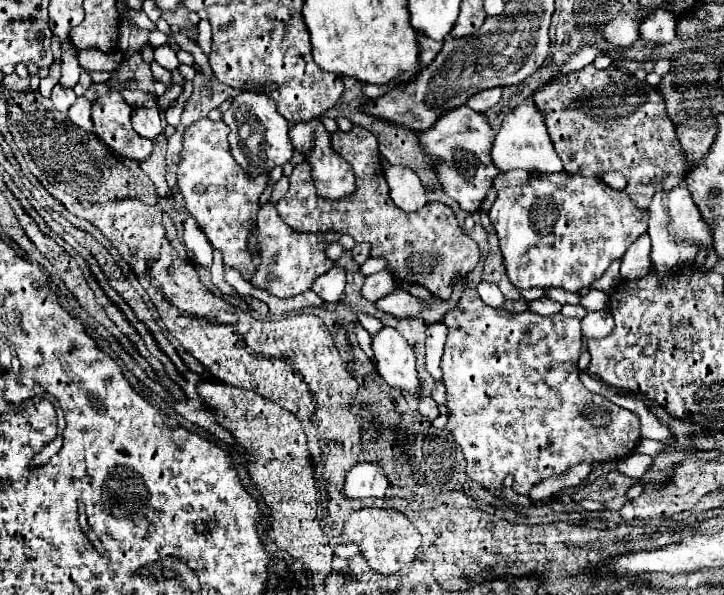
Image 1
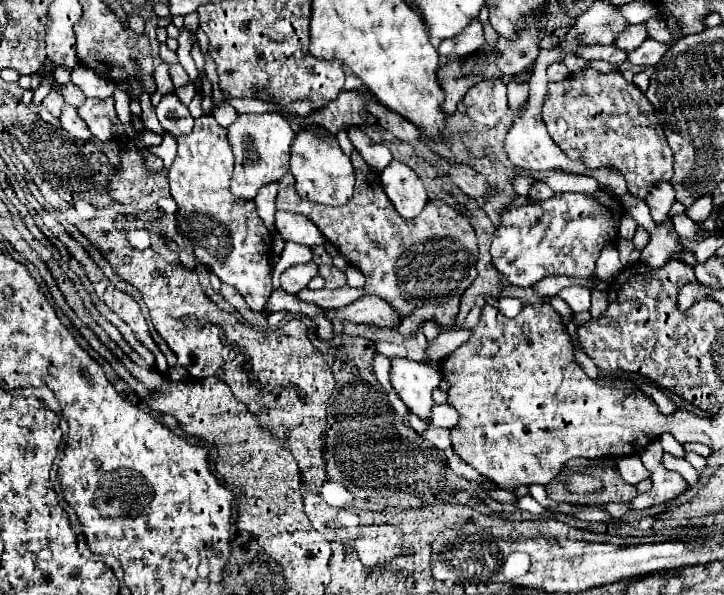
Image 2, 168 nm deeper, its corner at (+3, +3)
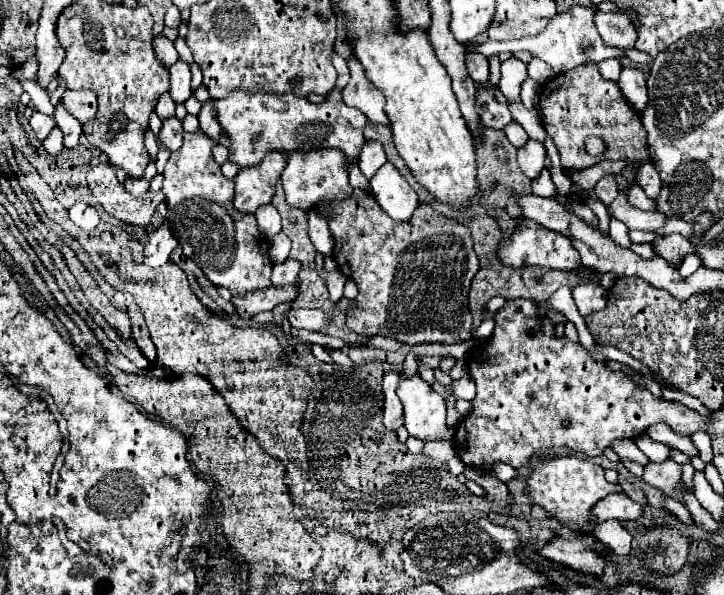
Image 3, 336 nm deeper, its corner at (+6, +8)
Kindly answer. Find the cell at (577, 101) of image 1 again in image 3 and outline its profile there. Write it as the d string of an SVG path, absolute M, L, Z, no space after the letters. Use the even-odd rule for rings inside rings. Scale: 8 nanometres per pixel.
M582 64L544 84L540 92L540 116L544 130L554 138L564 168L580 170L600 160L624 160L636 170L636 164L652 160L646 130L642 126L642 114L626 102L618 82L602 78L594 64ZM588 136L604 140L606 152L602 156L590 156L586 152L584 140Z

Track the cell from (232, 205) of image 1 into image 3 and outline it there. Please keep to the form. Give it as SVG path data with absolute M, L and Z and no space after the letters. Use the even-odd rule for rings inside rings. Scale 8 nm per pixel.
M198 128L192 134L184 134L182 148L172 152L162 172L162 192L168 204L166 222L184 254L204 270L214 286L228 288L232 296L244 296L248 292L266 290L272 286L272 262L268 256L270 244L260 242L264 236L258 230L254 214L234 208L234 182L222 176L220 164L214 160L212 150L216 144L216 140Z

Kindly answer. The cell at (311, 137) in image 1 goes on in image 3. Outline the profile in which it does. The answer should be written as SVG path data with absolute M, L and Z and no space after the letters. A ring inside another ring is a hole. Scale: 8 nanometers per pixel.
M322 148L322 150L292 150L288 156L288 164L280 176L282 188L286 192L286 202L300 210L310 210L318 202L342 201L352 194L352 186L348 182L348 164L344 152L338 148Z

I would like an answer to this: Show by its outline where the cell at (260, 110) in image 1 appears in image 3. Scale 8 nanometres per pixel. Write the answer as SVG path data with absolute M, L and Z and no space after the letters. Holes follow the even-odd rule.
M270 150L256 166L240 168L234 178L234 206L250 214L258 206L268 204L274 196L274 186L286 166L286 160L288 154L280 154L280 150Z

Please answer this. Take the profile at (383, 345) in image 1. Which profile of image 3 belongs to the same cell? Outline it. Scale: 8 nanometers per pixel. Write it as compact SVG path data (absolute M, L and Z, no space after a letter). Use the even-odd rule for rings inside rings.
M420 374L400 378L396 392L404 406L408 434L424 440L452 440L452 430L446 426L446 402Z

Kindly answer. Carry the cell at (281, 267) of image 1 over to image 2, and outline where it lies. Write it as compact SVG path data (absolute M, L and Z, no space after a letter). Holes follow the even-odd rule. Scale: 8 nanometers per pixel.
M313 261L303 265L293 265L281 275L281 289L285 293L299 293L307 287L307 283L317 275L317 267Z

